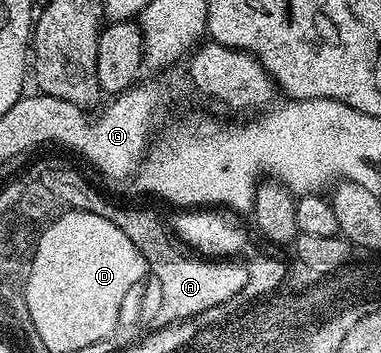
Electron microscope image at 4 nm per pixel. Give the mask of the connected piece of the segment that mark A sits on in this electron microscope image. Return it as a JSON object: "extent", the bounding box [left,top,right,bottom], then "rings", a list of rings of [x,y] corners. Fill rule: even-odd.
{"extent":[41,167,248,328],"rings":[[[57,167],[51,171],[43,171],[41,178],[57,186],[64,202],[81,208],[91,208],[106,220],[117,225],[121,233],[137,245],[141,257],[145,257],[150,278],[159,286],[159,308],[155,311],[156,328],[167,327],[190,319],[223,301],[236,296],[245,288],[248,277],[247,268],[239,261],[216,261],[204,259],[180,245],[174,234],[151,211],[142,211],[139,207],[118,207],[110,203],[85,176],[79,171]],[[164,227],[164,228],[163,228]]]}

